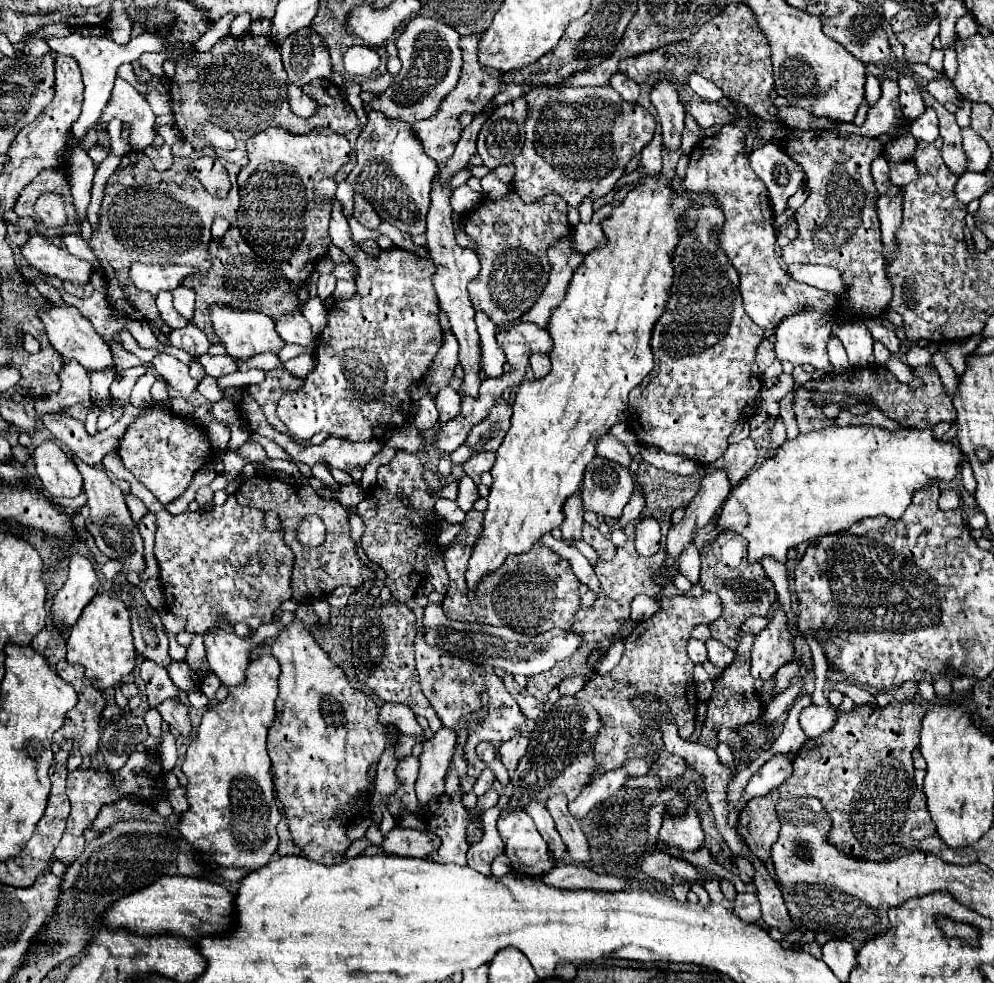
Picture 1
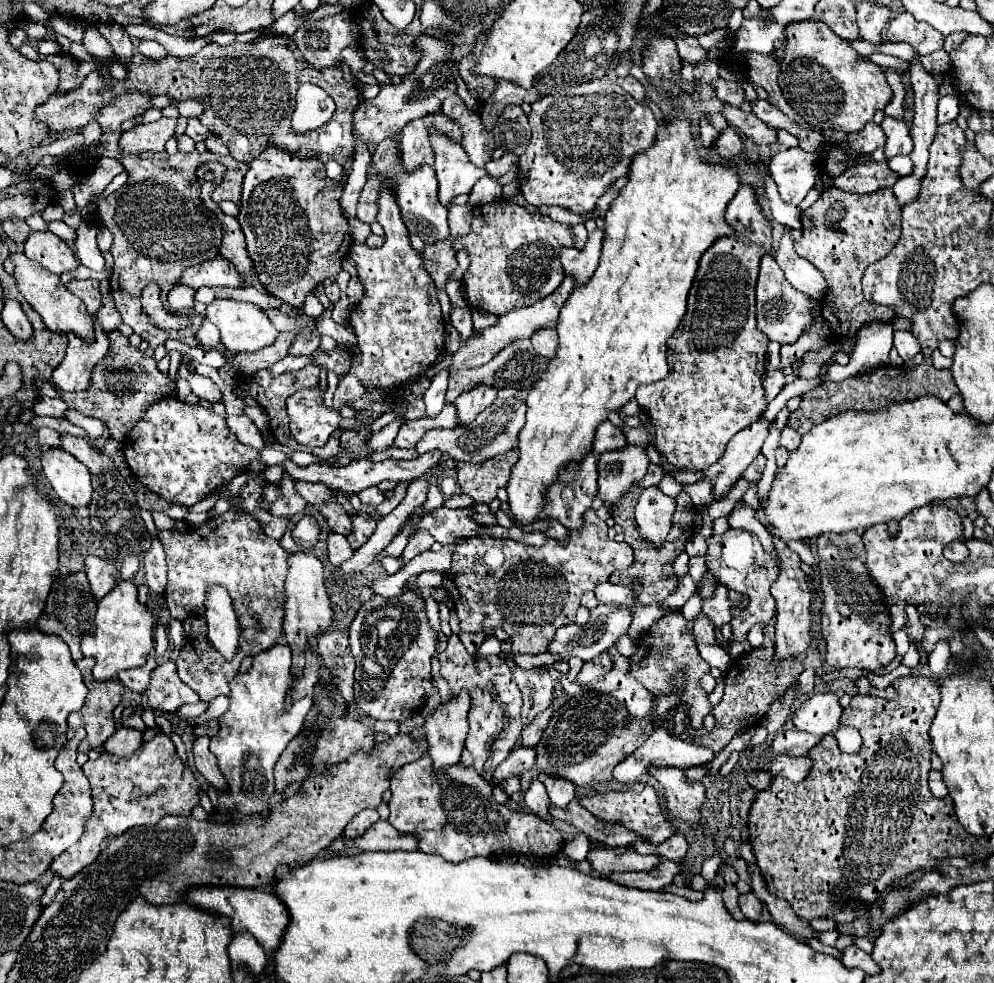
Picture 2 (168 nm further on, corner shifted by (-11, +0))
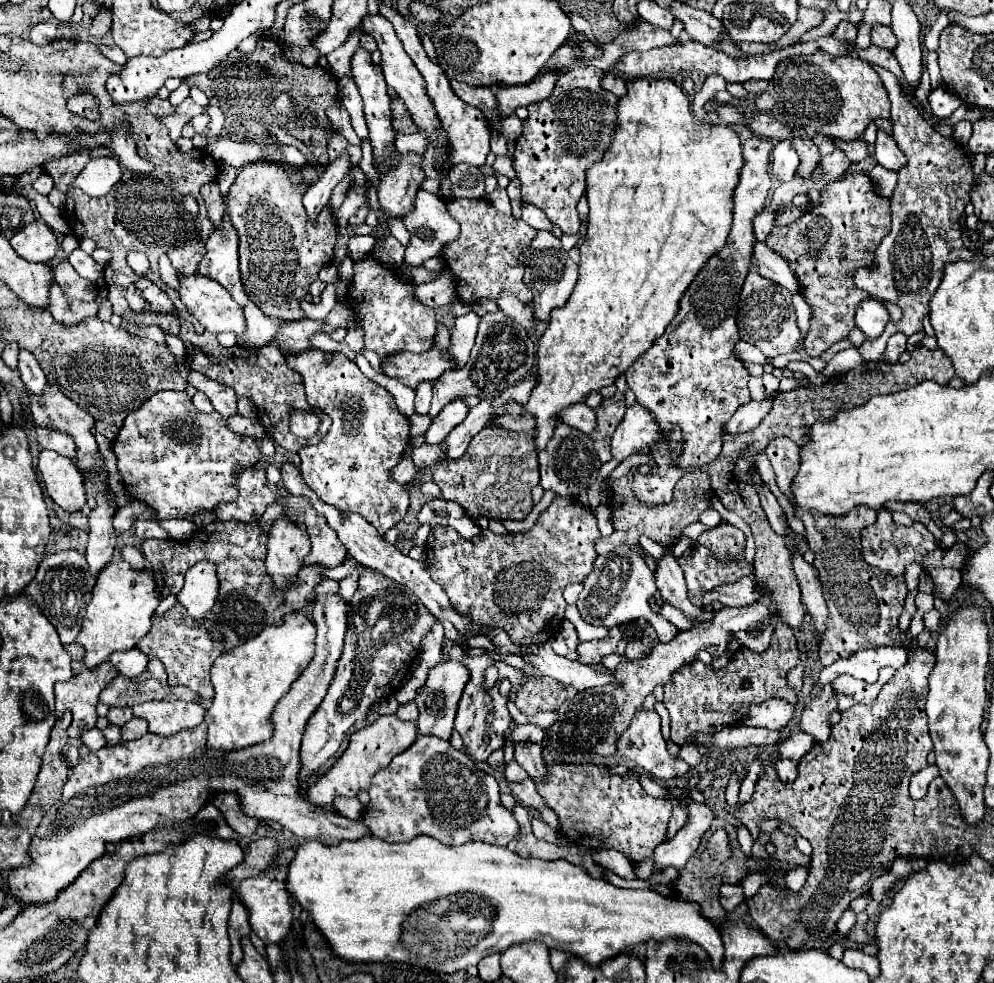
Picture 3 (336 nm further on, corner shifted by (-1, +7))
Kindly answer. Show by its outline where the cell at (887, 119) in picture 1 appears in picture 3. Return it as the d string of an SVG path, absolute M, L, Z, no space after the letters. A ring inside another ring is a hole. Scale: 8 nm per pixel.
M885 130L877 132L877 140L875 140L875 158L881 166L885 168L893 168L899 170L907 164L905 154L901 152L901 148L897 146L897 142L893 140L891 134L887 134Z

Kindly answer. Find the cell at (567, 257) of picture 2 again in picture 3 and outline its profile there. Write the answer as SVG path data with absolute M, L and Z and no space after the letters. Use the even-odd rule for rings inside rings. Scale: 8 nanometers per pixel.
M539 232L533 240L531 248L525 250L527 266L525 266L525 284L533 292L533 306L537 320L549 320L553 308L565 304L577 284L577 264L569 258L569 254L561 254L561 240L555 238L551 232Z

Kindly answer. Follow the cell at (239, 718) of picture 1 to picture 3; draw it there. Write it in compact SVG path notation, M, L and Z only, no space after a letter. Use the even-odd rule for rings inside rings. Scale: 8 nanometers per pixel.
M301 612L287 614L281 626L269 626L253 640L233 648L233 652L215 660L211 682L215 686L213 706L205 712L209 726L207 748L221 752L243 750L273 736L271 714L277 702L291 690L291 684L301 676L315 656L315 626Z

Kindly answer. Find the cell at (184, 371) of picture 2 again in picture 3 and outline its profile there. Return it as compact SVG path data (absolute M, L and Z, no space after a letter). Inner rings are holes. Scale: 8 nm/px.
M191 370L189 376L187 376L187 382L189 386L193 386L195 390L203 392L211 404L215 406L215 410L221 414L221 416L229 416L229 414L235 414L237 412L237 396L231 388L203 376L201 372L197 370Z

